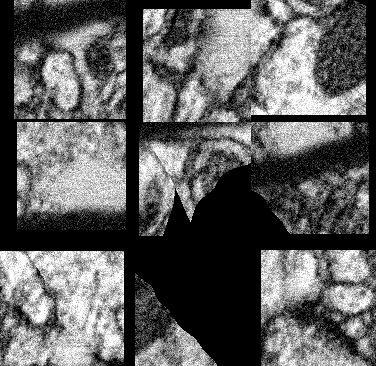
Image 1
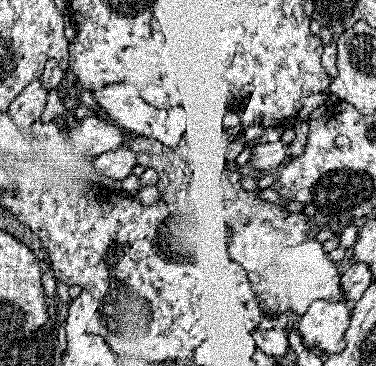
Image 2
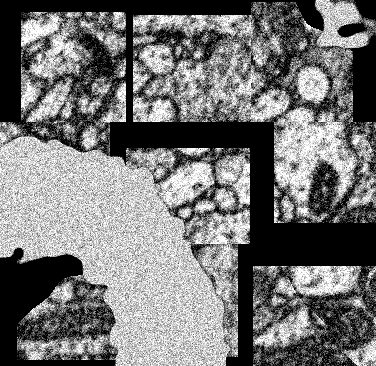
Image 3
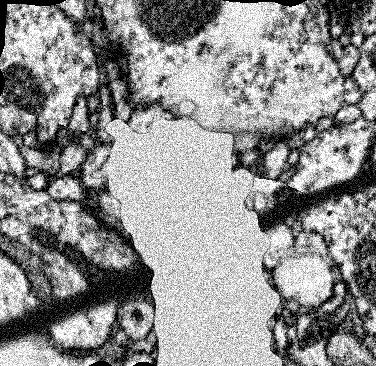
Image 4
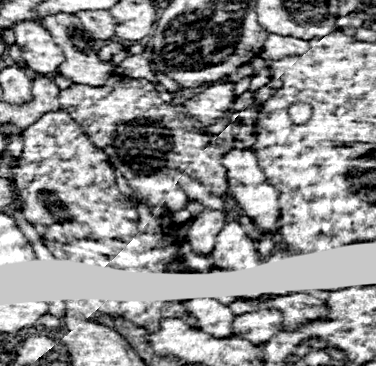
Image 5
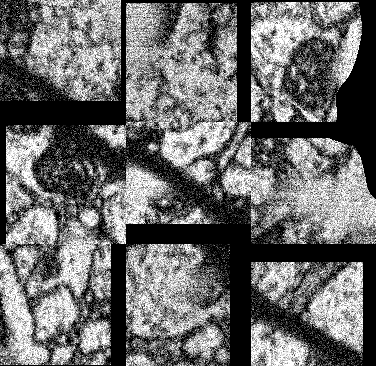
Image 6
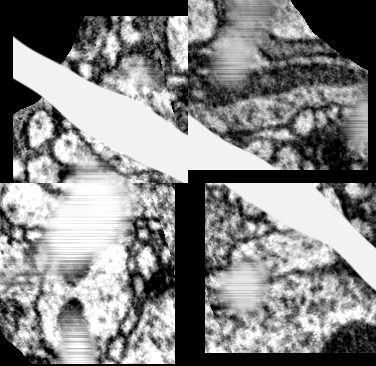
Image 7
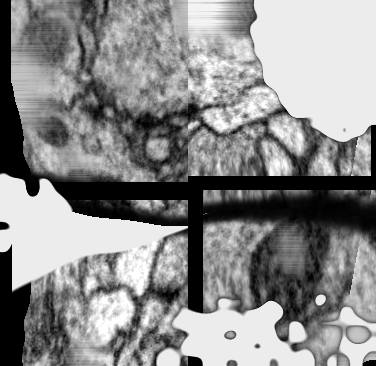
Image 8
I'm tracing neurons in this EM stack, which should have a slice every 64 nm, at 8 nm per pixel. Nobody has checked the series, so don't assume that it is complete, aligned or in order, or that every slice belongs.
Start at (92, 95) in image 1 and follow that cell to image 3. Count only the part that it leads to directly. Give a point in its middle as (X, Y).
(187, 182)

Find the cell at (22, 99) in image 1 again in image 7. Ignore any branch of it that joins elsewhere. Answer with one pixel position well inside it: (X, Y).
(68, 146)

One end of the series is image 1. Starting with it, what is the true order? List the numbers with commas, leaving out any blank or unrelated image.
1, 5, 6, 2, 8, 4, 7, 3

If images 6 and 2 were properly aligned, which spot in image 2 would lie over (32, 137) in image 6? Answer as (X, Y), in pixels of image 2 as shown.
(374, 150)

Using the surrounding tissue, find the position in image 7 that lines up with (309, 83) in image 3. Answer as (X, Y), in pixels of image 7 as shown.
(40, 129)

